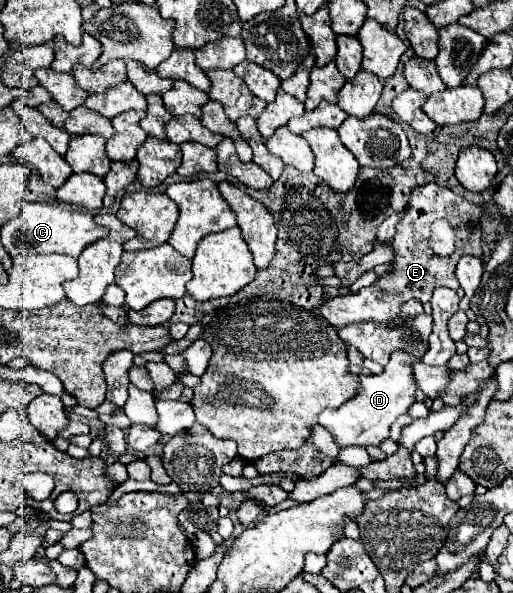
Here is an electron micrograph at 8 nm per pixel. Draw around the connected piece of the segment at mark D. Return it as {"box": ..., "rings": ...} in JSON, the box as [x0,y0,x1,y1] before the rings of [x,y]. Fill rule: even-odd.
{"box":[320,349,422,447],"rings":[[[396,349],[390,355],[390,361],[386,363],[384,371],[380,375],[370,375],[370,377],[360,377],[358,383],[358,397],[346,401],[342,407],[334,409],[324,409],[320,413],[320,425],[328,429],[342,447],[350,445],[378,445],[384,441],[390,433],[390,425],[408,411],[408,407],[416,401],[416,391],[418,385],[414,381],[412,365],[420,363],[422,357],[414,357],[412,353],[406,353],[404,349]]]}

